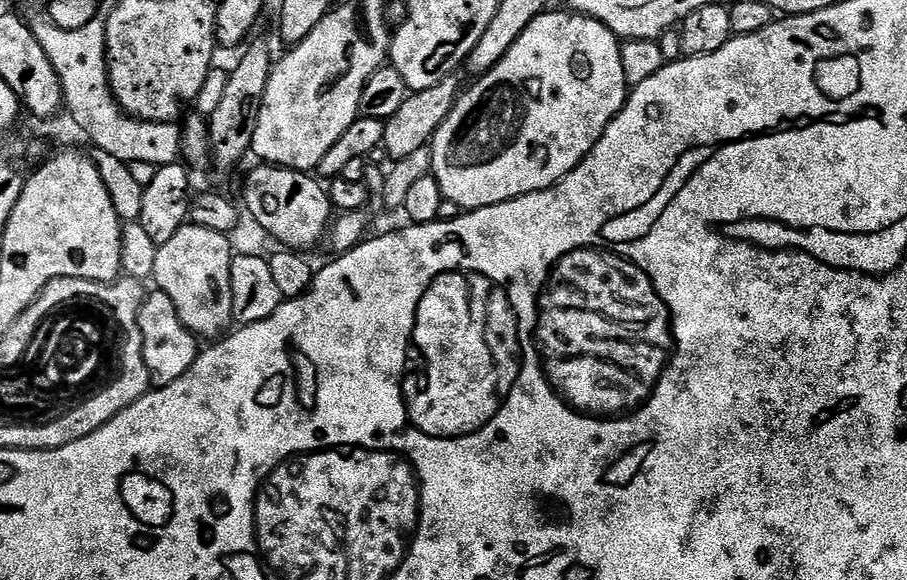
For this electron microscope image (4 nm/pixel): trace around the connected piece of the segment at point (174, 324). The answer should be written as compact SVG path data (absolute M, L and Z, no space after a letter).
M152 290L145 295L138 310L136 325L142 340L142 358L145 359L153 389L165 388L167 384L178 382L178 378L182 378L182 374L194 366L198 355L198 337L183 325L174 303L164 292Z

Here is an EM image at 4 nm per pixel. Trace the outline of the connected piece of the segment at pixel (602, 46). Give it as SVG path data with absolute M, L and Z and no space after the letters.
M545 10L532 19L530 26L526 26L526 30L522 30L522 34L516 39L514 46L510 46L510 50L502 58L502 62L498 62L498 66L491 68L485 76L479 77L475 81L476 85L465 96L463 93L457 99L456 105L450 110L450 114L444 119L442 126L430 141L430 149L432 148L431 175L435 176L444 199L454 202L462 210L489 208L531 192L541 192L551 188L587 158L592 147L608 129L609 122L623 110L624 103L628 101L630 86L626 82L626 74L622 74L621 41L618 37L602 22L589 20L587 16L577 16L568 10L552 11Z

